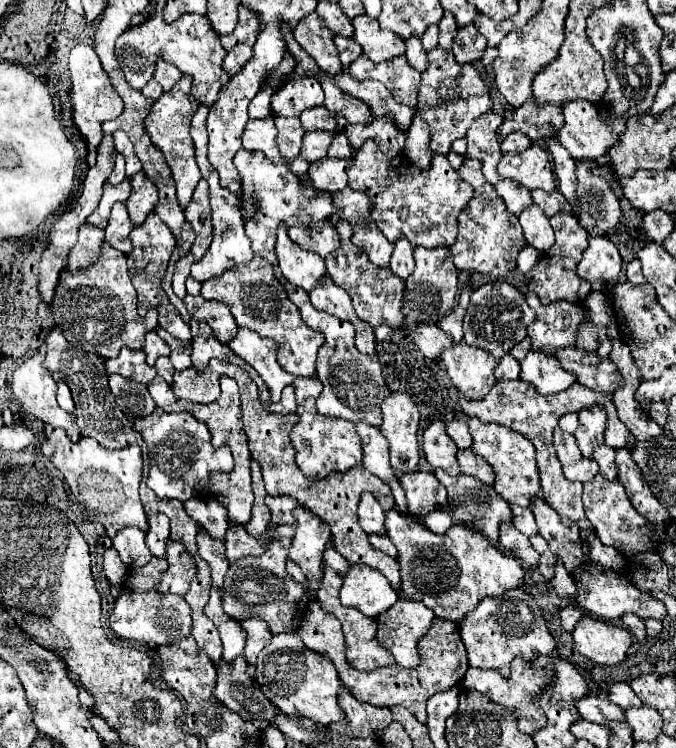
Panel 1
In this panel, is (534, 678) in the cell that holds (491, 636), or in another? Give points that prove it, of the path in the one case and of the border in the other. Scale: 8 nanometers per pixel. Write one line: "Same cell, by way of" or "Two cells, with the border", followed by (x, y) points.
Two cells, with the border (469, 666), (477, 667), (480, 669), (493, 669), (499, 671), (503, 676), (510, 676), (511, 664), (517, 656), (522, 656), (526, 661), (531, 662)

